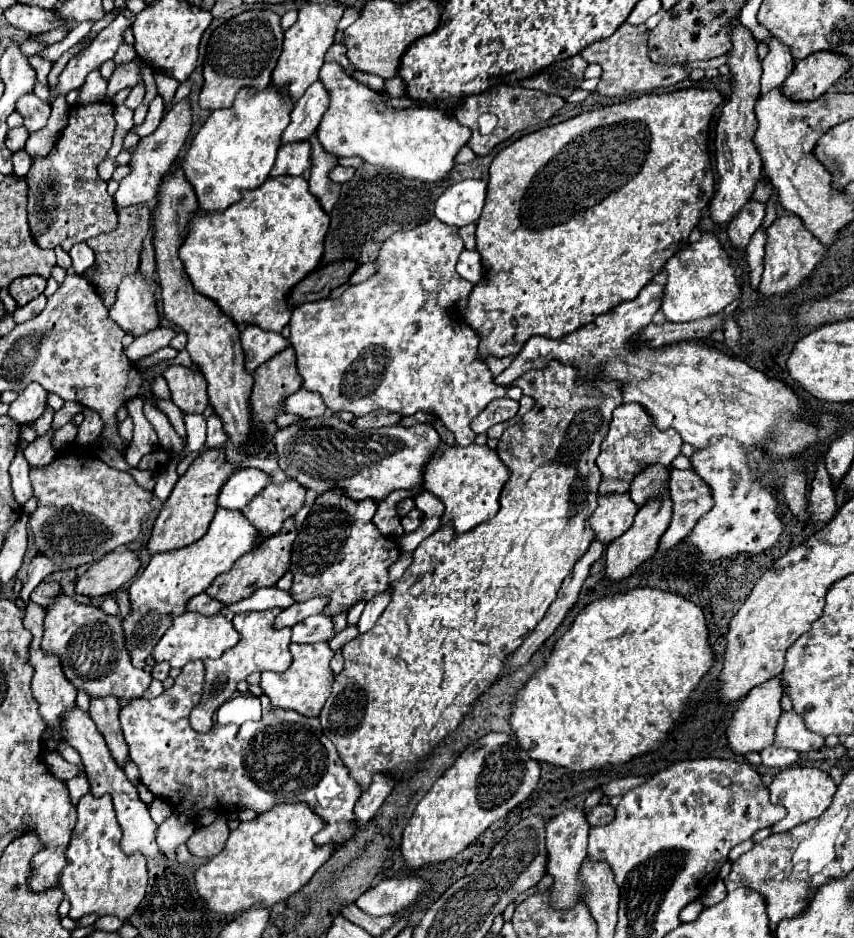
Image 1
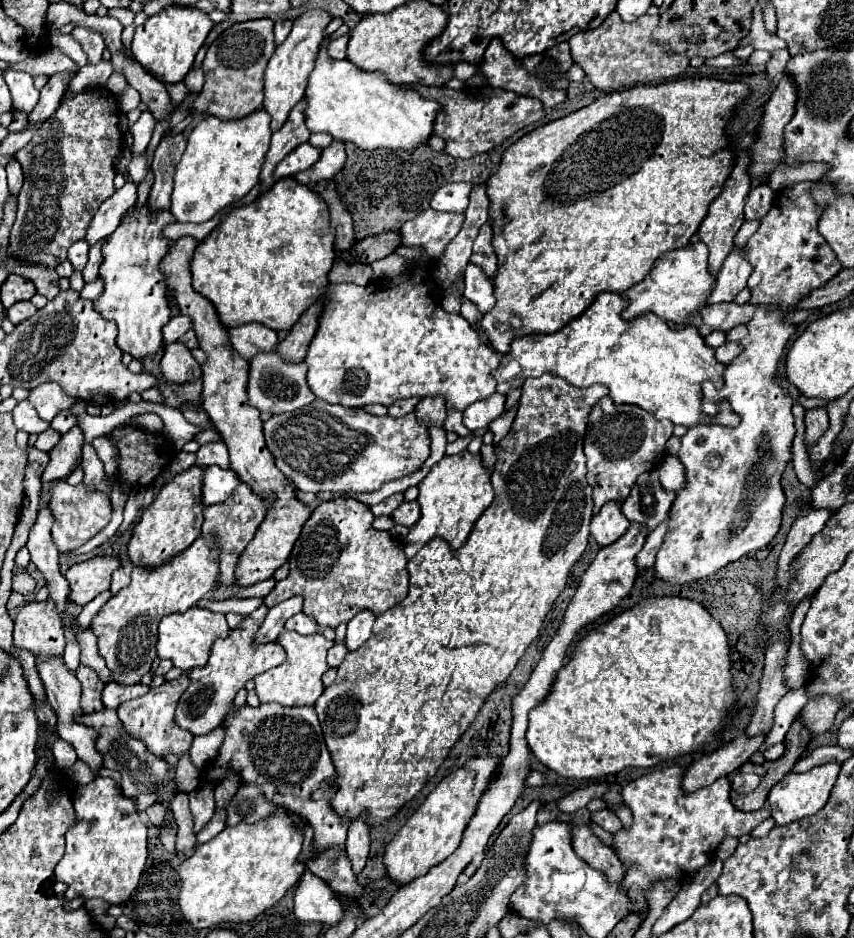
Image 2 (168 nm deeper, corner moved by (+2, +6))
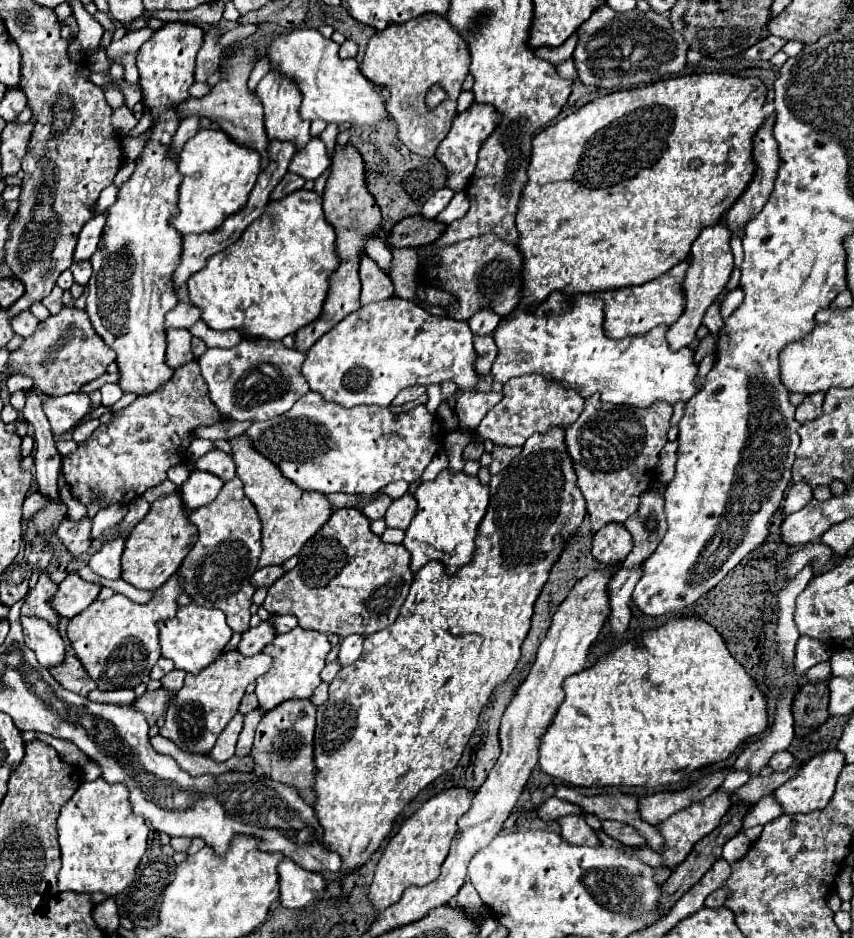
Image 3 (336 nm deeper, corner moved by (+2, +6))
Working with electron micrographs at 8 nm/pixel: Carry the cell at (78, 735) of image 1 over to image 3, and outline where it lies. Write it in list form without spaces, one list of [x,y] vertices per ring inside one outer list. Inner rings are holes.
[[[21,614],[19,622],[23,626],[25,644],[37,654],[37,660],[43,668],[51,668],[51,666],[57,666],[59,662],[63,662],[65,644],[61,640],[59,632],[47,620]]]

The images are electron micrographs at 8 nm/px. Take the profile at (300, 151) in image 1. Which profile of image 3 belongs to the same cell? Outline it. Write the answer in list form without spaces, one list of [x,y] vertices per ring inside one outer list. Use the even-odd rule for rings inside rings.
[[[313,138],[303,152],[297,152],[289,164],[289,172],[305,178],[305,180],[317,180],[327,168],[331,166],[331,160],[327,156],[325,144],[319,138]]]

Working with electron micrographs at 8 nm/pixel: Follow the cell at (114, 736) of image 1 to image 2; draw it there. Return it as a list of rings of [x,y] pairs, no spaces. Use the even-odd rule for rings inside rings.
[[[79,666],[77,670],[77,678],[81,682],[81,706],[83,706],[83,712],[85,714],[93,714],[93,712],[99,712],[103,710],[103,702],[101,702],[101,692],[103,692],[103,682],[99,682],[97,674],[87,668],[87,666]]]

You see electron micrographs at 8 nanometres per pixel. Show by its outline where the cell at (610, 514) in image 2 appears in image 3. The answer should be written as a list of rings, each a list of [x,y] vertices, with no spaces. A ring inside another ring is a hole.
[[[603,526],[599,534],[593,536],[593,548],[591,554],[597,562],[615,566],[627,558],[627,554],[633,548],[633,538],[625,530],[625,526]]]

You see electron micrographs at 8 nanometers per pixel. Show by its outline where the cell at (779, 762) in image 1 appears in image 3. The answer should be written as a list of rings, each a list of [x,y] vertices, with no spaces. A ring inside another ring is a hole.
[[[779,752],[779,754],[775,754],[775,756],[771,758],[769,766],[771,766],[775,772],[785,772],[785,770],[789,770],[789,768],[793,766],[793,756],[791,756],[789,752]]]

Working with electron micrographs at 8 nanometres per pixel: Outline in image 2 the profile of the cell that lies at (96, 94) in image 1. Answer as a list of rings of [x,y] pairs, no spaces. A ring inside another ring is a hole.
[[[73,28],[71,36],[75,40],[79,40],[81,46],[85,48],[89,64],[99,64],[101,62],[101,54],[105,50],[105,42],[103,42],[101,34],[97,34],[97,32],[89,30],[89,28]]]

